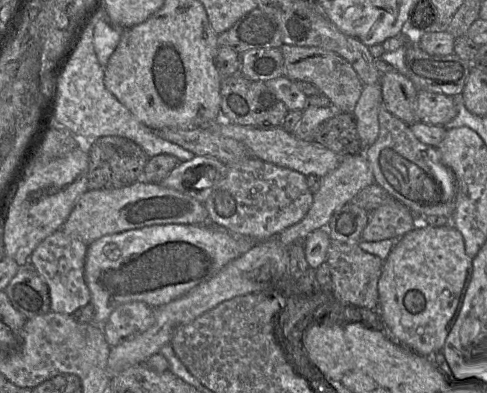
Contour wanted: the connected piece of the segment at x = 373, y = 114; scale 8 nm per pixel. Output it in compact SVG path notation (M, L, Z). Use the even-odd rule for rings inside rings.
M380 82L372 85L363 85L353 115L357 120L357 131L365 150L374 144L378 138L378 113L382 105L383 98Z

